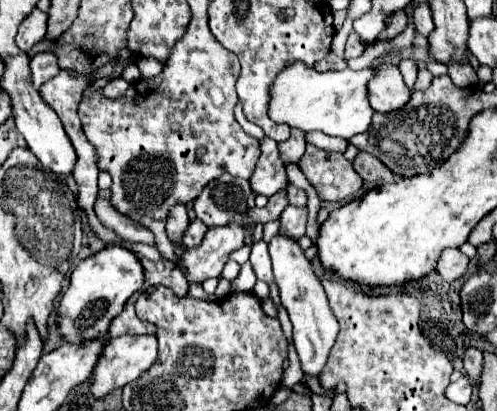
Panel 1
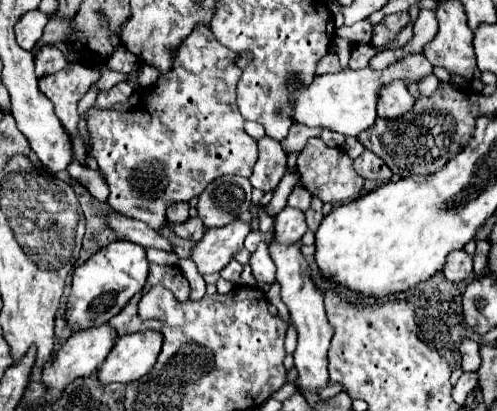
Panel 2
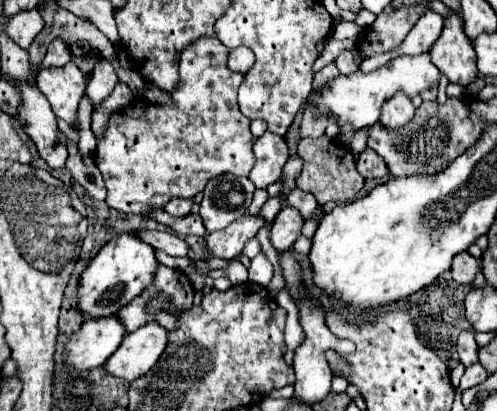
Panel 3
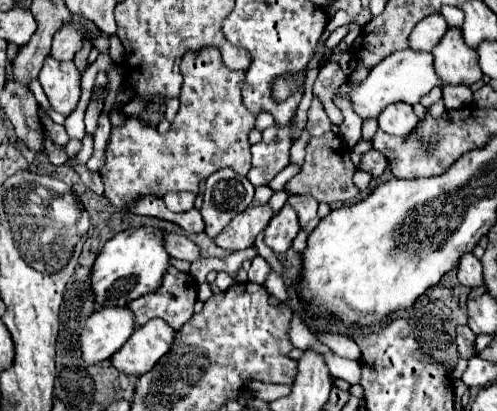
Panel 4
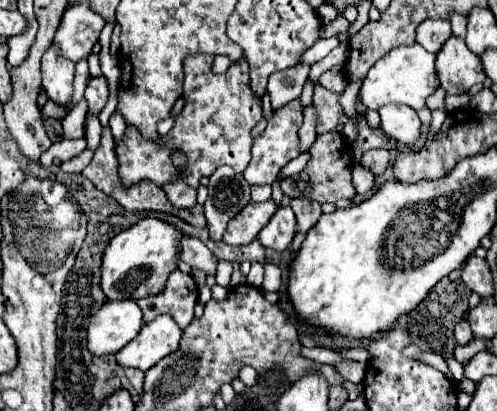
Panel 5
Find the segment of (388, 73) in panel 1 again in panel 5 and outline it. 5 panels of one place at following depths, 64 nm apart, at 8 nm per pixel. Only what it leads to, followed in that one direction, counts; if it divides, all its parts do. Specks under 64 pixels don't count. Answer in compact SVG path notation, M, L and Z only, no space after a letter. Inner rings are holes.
M388 104L388 106L380 108L378 114L380 114L380 120L382 120L380 128L382 128L390 138L402 142L404 146L414 146L414 144L418 144L418 140L420 140L420 118L416 116L416 112L414 112L412 108L404 106L404 104Z

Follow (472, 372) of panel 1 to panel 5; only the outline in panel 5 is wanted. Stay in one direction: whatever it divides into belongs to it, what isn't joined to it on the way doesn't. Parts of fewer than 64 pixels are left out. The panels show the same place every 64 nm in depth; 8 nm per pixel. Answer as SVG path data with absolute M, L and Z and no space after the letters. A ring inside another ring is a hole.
M466 320L458 322L458 324L456 324L456 342L458 342L460 346L466 346L470 340L472 340L472 330L470 330L468 322L466 322Z

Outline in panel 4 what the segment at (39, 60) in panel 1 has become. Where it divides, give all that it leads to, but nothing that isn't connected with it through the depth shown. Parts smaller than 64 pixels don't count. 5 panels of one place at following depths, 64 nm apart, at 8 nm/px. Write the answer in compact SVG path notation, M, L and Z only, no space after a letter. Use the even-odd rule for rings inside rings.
M72 16L72 24L66 24L64 28L60 28L54 34L54 42L52 42L52 50L50 56L64 62L64 60L72 60L74 54L82 48L82 42L86 40L86 36L82 34L80 26L88 26L90 30L98 30L92 22L88 22L82 16Z

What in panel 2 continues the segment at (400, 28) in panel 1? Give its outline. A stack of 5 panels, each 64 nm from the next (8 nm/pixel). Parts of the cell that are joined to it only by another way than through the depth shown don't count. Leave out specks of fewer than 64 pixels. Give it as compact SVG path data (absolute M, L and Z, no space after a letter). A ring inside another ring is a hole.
M396 12L396 14L388 14L380 24L376 24L374 28L374 38L372 44L378 48L384 48L388 42L392 42L398 32L410 22L408 12Z

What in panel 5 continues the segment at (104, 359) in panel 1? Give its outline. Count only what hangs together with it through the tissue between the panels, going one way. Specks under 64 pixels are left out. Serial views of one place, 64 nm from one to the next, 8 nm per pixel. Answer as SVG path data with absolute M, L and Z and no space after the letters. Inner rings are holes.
M162 314L156 320L146 322L140 336L116 352L116 362L122 364L122 368L138 368L146 372L158 360L178 350L180 336L182 330L178 324L168 314Z

